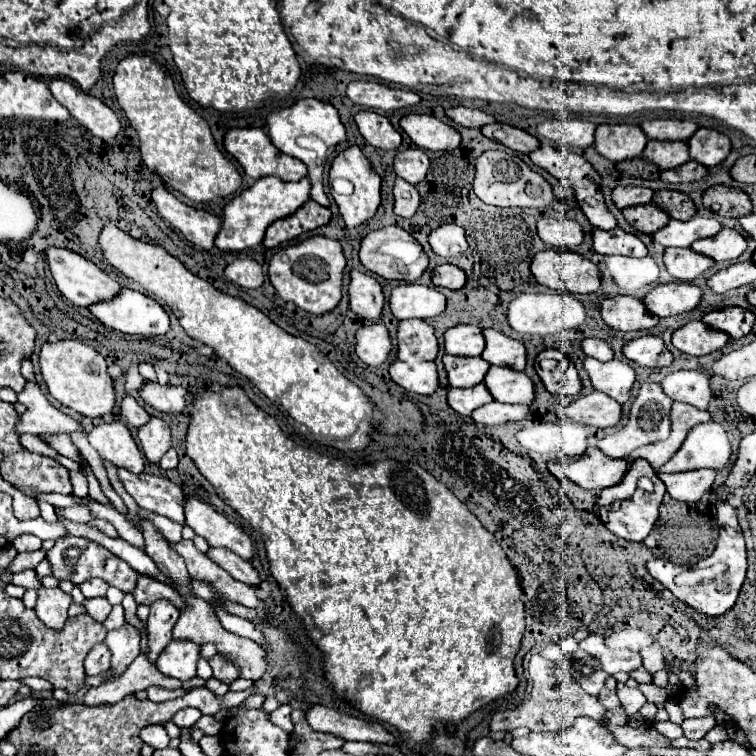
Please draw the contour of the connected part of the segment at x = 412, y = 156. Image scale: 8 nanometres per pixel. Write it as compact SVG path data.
M420 148L400 150L394 158L394 172L410 184L422 182L426 178L428 166L430 166L430 160L428 160L426 152Z

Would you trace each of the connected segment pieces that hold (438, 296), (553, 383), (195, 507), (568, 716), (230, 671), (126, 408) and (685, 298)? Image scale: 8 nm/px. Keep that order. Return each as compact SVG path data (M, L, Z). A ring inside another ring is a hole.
M400 284L392 290L390 310L398 320L432 318L446 310L446 296L422 284Z
M562 360L562 362L564 362L564 368L558 366L558 368L552 370L552 372L542 370L540 364L538 364L536 372L538 372L540 380L544 382L546 390L550 390L552 394L576 396L576 394L580 394L580 390L582 390L582 382L580 382L580 378L578 378L578 372L576 372L576 368L574 368L570 362L568 362L568 364L566 364L566 360Z
M184 498L182 506L186 516L184 524L190 526L198 536L206 538L210 546L224 546L244 560L252 558L252 540L238 526L228 522L220 512L196 498Z
M534 654L528 664L528 674L532 678L532 692L530 700L524 702L522 706L506 712L498 712L492 716L490 730L502 730L510 732L518 726L526 726L530 730L564 730L568 728L578 716L588 716L592 720L604 722L604 706L598 702L596 696L590 696L582 690L582 686L566 672L562 670L556 662L542 658L540 654Z
M216 654L216 656L210 660L210 666L212 666L212 670L214 670L214 676L216 676L218 680L226 682L226 684L230 684L232 680L236 680L236 678L240 676L238 670L236 670L232 664L228 664L220 654Z
M126 394L124 400L120 402L120 414L128 420L128 424L132 424L136 428L140 428L142 424L146 424L148 418L150 418L148 412L130 394Z
M670 282L652 288L646 294L644 304L654 316L666 318L696 308L700 300L702 300L702 290L698 286L688 282Z

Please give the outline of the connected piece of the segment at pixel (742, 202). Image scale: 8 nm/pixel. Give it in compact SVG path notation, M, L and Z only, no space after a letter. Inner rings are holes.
M724 184L712 186L704 192L704 206L712 208L720 216L730 216L730 218L740 218L752 212L750 196L744 190L736 190Z

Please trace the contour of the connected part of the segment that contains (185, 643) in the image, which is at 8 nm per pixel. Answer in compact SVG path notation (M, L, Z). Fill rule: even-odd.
M170 640L170 644L156 658L156 668L178 680L188 680L196 676L196 664L200 660L200 646L190 640Z

